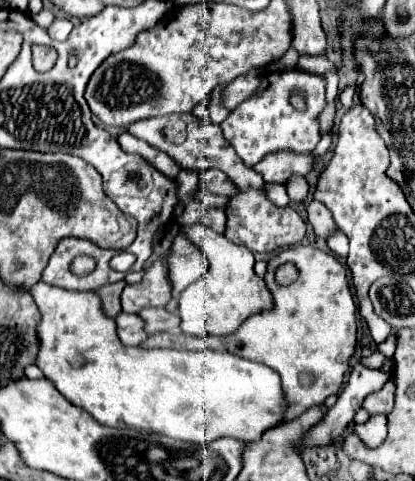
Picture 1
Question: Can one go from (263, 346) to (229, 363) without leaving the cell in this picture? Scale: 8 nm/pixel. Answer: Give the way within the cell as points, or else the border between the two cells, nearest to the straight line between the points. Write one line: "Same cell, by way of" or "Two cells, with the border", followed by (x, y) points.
Two cells, with the border (227, 336), (229, 352), (241, 358), (264, 364), (279, 374), (283, 392), (288, 402), (288, 409), (286, 409), (282, 421)

